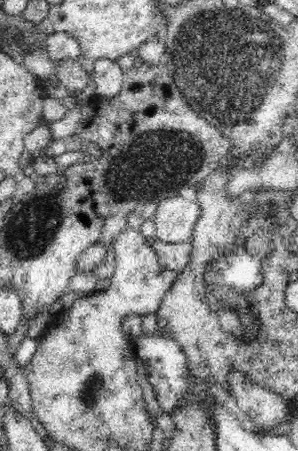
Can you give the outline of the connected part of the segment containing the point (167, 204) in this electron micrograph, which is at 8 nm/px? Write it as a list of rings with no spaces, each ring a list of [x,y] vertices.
[[[179,194],[162,200],[153,217],[157,239],[165,244],[190,242],[201,213],[197,201],[187,201]]]

